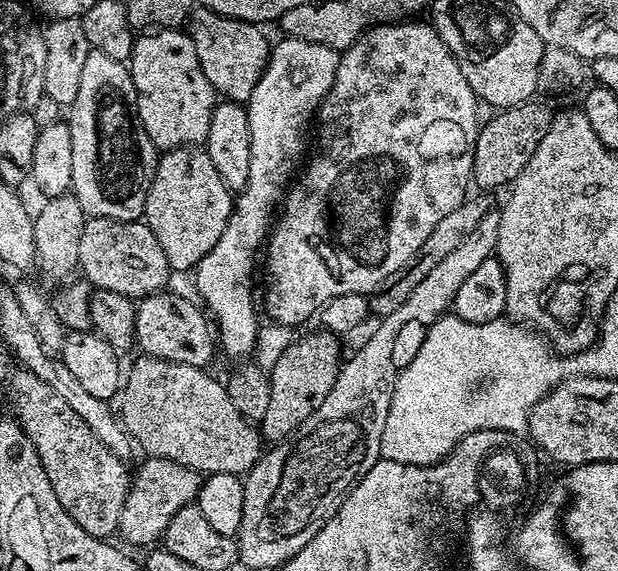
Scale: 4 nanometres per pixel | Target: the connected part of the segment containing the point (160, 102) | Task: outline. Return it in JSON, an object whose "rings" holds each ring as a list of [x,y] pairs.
{"rings":[[[162,28],[138,35],[127,67],[137,91],[141,125],[155,147],[168,150],[204,145],[207,130],[211,130],[215,93],[199,66],[199,54],[195,54],[195,42],[188,31]]]}

